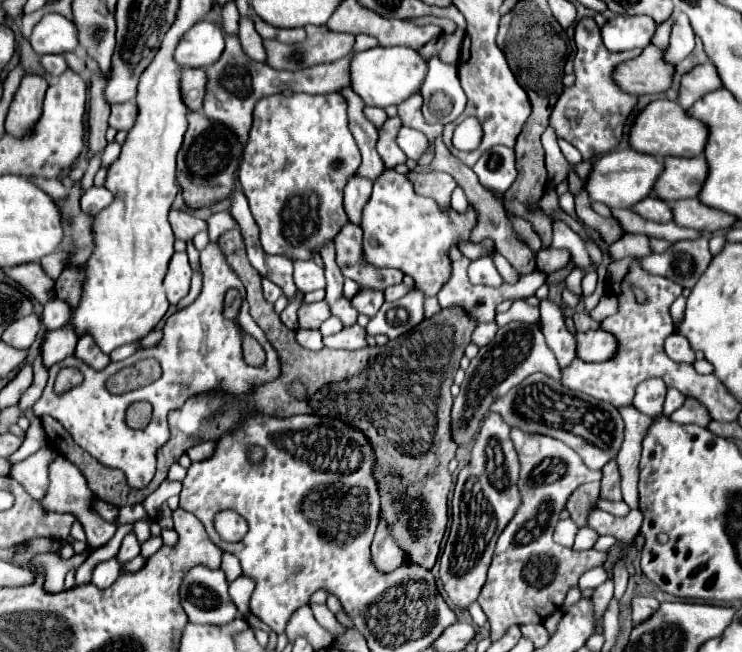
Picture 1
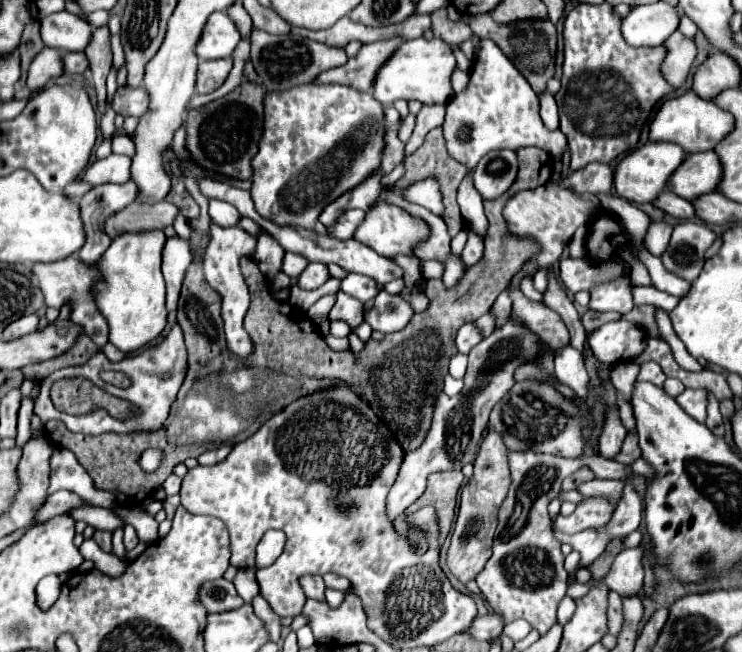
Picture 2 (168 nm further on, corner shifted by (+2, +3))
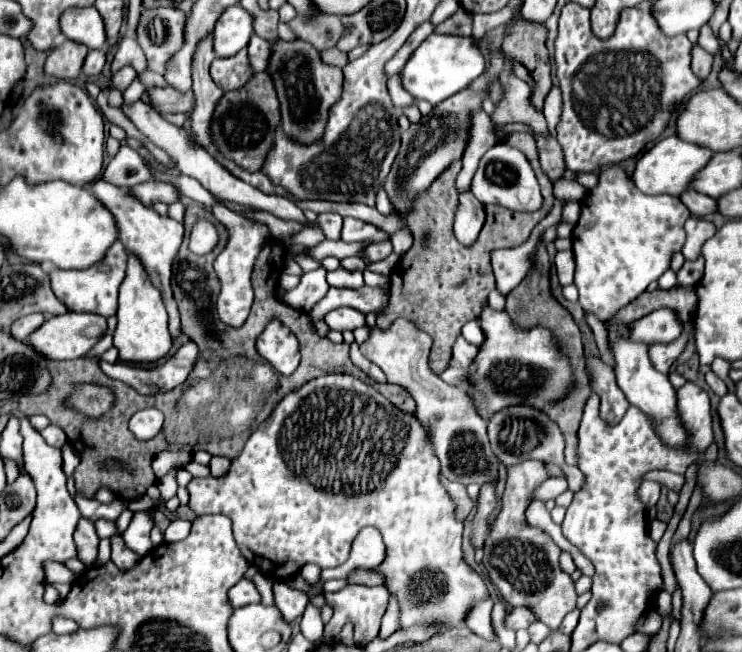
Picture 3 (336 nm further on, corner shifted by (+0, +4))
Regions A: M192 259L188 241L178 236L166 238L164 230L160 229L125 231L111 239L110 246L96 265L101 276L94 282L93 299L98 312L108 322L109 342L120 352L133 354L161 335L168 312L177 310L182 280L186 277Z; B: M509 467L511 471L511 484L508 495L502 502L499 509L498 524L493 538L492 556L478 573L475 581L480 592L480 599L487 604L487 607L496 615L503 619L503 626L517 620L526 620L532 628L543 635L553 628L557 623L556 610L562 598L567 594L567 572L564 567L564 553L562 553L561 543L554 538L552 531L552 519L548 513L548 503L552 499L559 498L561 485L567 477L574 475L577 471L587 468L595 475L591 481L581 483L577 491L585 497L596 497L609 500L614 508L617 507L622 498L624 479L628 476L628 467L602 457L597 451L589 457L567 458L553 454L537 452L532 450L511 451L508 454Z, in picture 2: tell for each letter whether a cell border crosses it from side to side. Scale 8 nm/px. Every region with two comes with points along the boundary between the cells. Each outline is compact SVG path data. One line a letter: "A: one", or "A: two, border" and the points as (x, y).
A: two, border (167, 238), (162, 247), (161, 272), (165, 283), (164, 306), (169, 311)
B: two, border (595, 478), (618, 478), (622, 481)

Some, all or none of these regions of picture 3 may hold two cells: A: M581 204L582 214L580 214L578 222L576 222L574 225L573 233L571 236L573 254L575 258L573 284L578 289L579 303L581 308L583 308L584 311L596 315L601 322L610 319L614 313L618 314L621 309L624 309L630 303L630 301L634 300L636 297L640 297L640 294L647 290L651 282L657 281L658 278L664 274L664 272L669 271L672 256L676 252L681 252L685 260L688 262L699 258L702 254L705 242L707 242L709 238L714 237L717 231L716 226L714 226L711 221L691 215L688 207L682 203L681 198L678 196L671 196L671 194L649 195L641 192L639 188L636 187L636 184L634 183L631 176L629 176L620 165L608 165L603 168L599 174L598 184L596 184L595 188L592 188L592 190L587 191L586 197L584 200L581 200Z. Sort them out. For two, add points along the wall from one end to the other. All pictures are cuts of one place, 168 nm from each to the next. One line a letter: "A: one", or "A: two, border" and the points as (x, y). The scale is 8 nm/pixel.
A: two, border (690, 214), (683, 226), (686, 236), (681, 251)

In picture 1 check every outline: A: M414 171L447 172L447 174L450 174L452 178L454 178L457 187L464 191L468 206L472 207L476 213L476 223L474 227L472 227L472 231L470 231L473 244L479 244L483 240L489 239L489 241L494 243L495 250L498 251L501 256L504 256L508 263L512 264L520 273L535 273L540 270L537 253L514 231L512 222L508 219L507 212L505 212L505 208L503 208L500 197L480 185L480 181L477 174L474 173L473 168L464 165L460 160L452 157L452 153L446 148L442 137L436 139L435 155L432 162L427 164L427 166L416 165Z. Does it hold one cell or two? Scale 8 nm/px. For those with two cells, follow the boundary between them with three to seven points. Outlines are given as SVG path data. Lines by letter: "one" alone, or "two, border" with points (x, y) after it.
A: one

